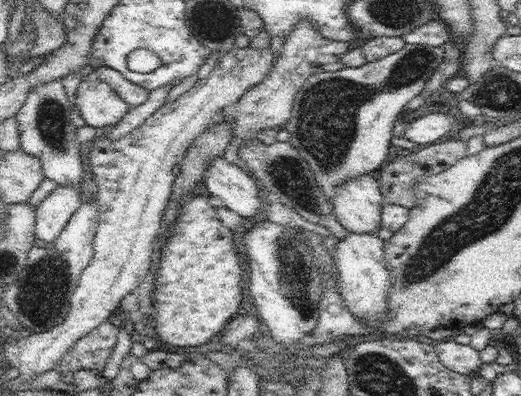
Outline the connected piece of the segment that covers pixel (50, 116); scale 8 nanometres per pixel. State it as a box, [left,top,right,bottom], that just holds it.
[16,79,85,188]

